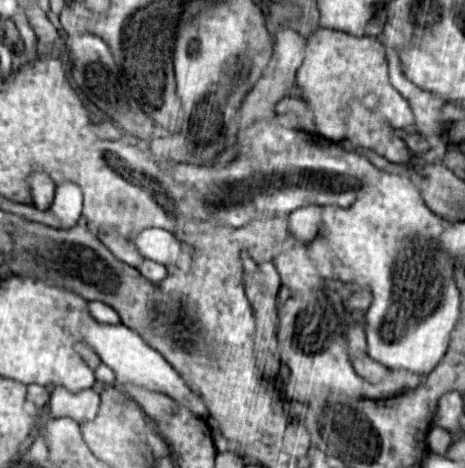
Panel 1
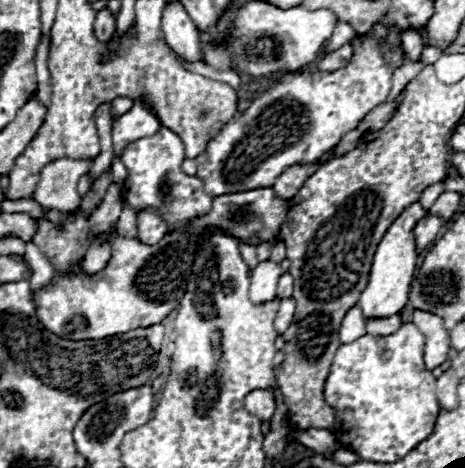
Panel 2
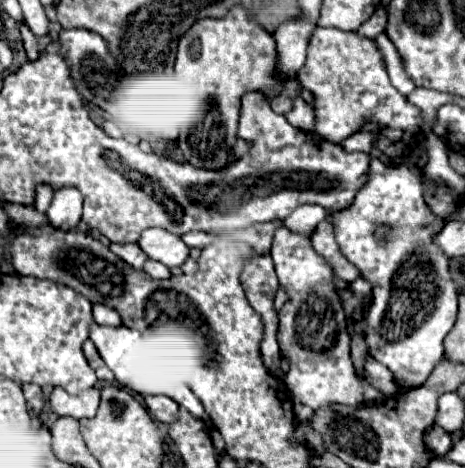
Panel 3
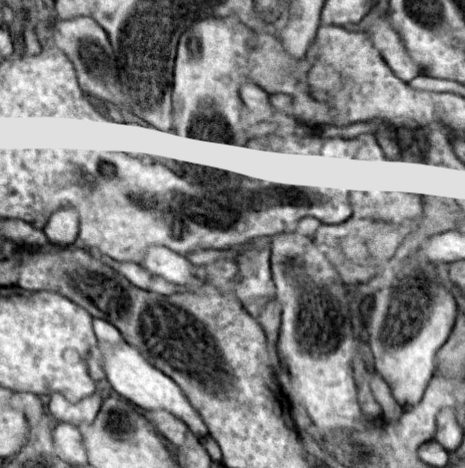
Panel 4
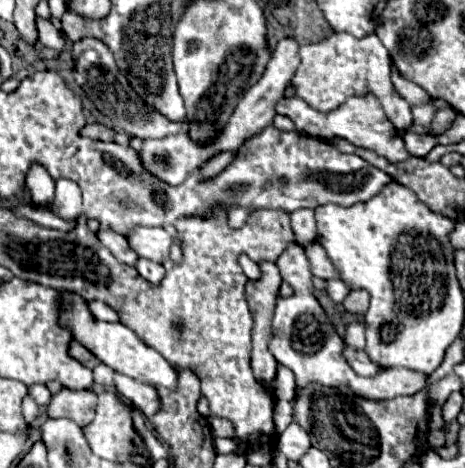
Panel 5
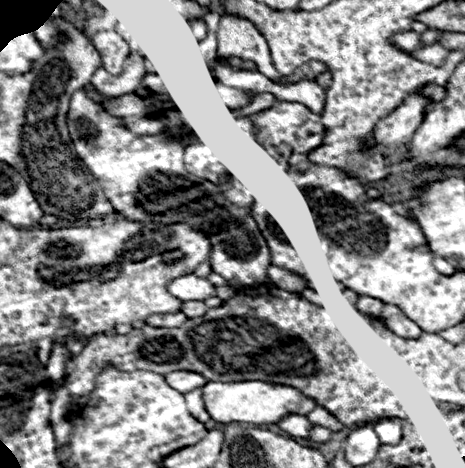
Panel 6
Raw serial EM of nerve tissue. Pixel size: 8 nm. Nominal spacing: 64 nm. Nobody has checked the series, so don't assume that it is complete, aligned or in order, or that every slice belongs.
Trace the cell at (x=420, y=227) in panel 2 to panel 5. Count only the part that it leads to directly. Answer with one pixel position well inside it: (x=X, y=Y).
(x=140, y=394)

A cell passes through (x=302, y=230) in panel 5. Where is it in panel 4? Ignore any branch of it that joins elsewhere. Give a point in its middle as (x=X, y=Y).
(x=308, y=227)

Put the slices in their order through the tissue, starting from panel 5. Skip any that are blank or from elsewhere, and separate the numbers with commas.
5, 1, 3, 4, 2, 6

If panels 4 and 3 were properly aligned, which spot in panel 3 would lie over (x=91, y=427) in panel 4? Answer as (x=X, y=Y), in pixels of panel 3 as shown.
(x=92, y=418)

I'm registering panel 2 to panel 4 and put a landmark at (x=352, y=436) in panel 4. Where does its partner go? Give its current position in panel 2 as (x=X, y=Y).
(x=378, y=63)

